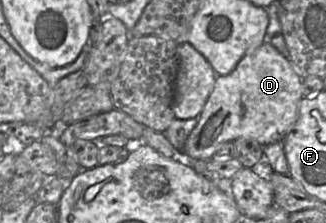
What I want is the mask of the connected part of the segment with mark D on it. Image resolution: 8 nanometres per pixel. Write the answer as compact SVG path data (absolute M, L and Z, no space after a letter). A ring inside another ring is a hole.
M270 43L246 54L233 72L217 76L214 89L189 135L183 154L198 160L210 160L226 142L239 138L253 139L262 146L283 141L298 120L304 97L302 78L281 53Z

